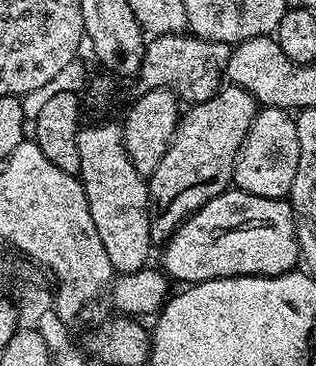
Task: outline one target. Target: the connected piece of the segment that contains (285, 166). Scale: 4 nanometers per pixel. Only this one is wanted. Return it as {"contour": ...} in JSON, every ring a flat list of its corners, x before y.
{"contour":[[267,106,259,109,258,115,248,128,234,165,233,185,252,196,285,199,296,180,296,168,299,164,300,140,297,121,289,110]]}

